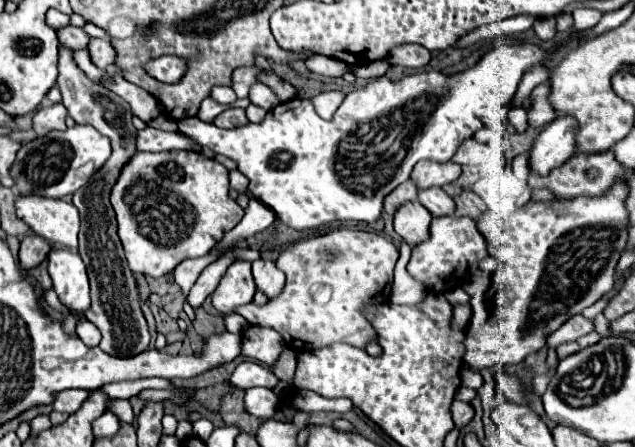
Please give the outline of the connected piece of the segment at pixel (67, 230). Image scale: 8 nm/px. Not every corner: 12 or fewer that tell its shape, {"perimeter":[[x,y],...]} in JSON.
{"perimeter":[[26,194],[16,216],[42,238],[78,250],[74,204]]}

